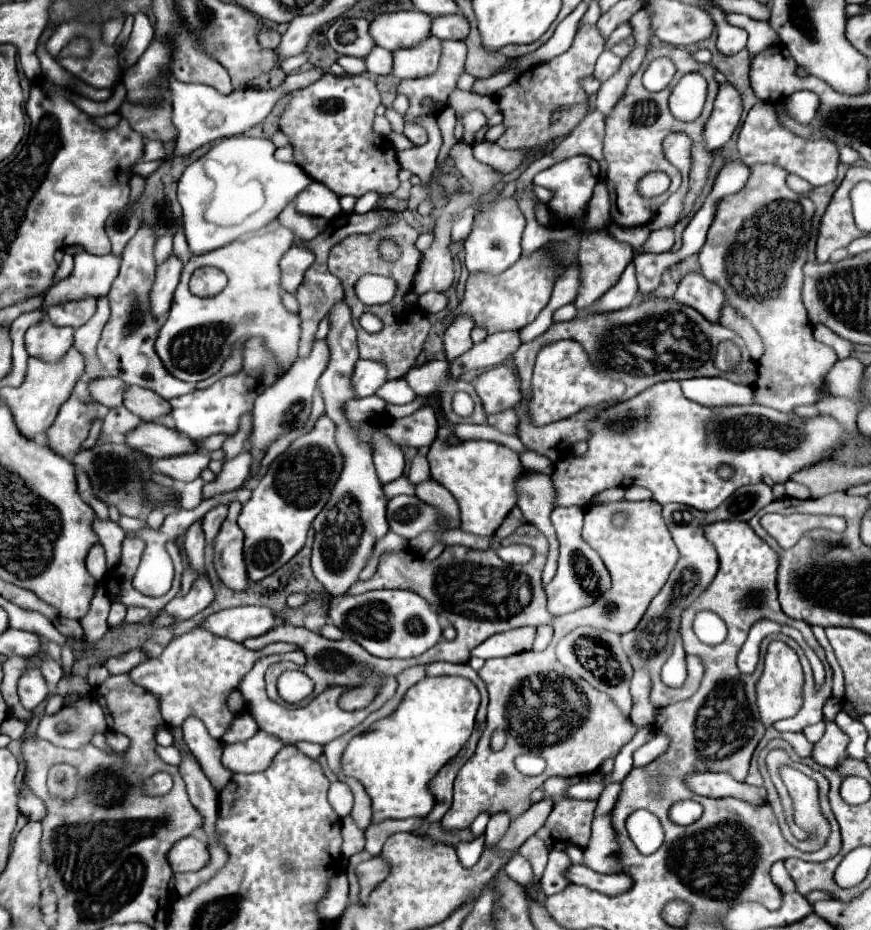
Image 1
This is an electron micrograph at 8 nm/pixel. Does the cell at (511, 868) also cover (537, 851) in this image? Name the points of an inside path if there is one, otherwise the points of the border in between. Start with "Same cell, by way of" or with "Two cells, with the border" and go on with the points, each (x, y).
Two cells, with the border (517, 853), (521, 854), (522, 856), (524, 856), (524, 858), (527, 858), (531, 861), (534, 884)

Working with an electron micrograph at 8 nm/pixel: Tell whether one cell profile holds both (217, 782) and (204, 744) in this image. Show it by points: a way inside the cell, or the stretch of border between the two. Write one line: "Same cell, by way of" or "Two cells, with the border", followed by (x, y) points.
Same cell, by way of (211, 763)

